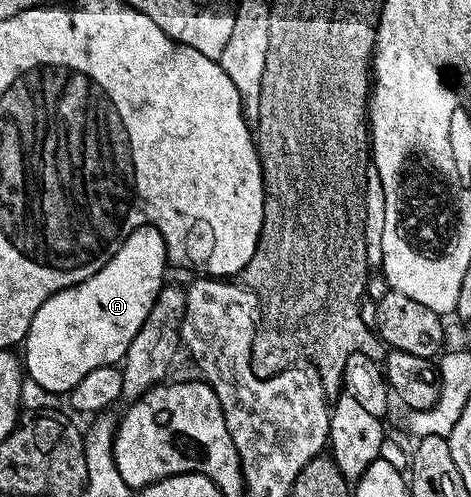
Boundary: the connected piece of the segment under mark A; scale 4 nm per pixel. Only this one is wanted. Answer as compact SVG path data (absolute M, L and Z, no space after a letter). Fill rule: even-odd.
M139 227L122 241L118 253L94 273L94 277L86 277L73 287L54 293L34 313L34 321L30 321L30 329L25 337L22 350L22 367L27 378L33 379L46 390L67 393L86 377L86 373L99 367L110 367L119 364L127 356L130 341L138 337L158 293L166 285L164 270L169 270L168 250L164 244L162 233L156 227Z

